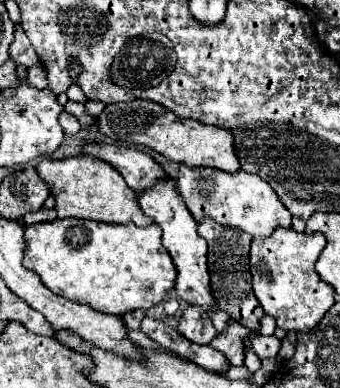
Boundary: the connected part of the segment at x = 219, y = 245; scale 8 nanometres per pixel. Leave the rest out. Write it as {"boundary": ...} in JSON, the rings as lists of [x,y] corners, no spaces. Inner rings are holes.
{"boundary":[[[203,218],[199,222],[199,234],[209,244],[209,274],[211,274],[211,288],[213,296],[217,296],[219,306],[237,322],[251,330],[259,330],[259,320],[263,318],[263,308],[257,302],[253,290],[251,290],[251,272],[249,272],[249,246],[253,236],[231,228],[217,224],[213,218]]]}

